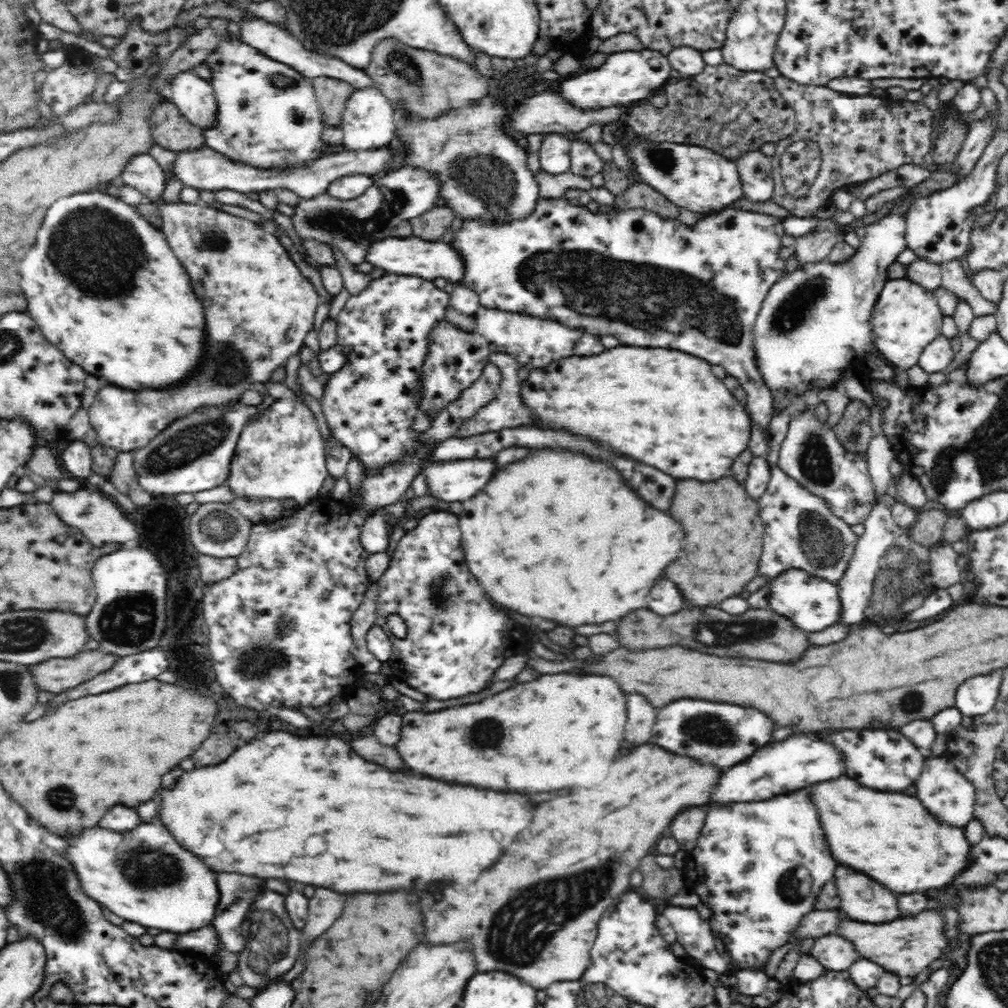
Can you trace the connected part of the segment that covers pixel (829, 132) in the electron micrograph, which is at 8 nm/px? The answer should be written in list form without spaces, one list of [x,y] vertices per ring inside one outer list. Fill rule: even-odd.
[[[782,75],[775,78],[774,83],[797,113],[794,135],[778,142],[776,152],[770,158],[775,181],[771,201],[787,210],[790,216],[812,218],[826,200],[831,200],[830,196],[836,190],[870,181],[903,164],[923,165],[925,155],[934,148],[938,113],[929,110],[923,101],[906,99],[901,104],[870,93],[860,96],[841,94],[826,85],[800,84]],[[798,140],[814,140],[819,143],[822,152],[820,172],[804,198],[790,196],[781,176],[781,157],[786,148]]]

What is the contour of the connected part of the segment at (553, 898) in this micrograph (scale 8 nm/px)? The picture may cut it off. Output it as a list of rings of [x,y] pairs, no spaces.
[[[650,744],[638,746],[632,754],[616,760],[614,766],[610,768],[610,776],[602,782],[602,786],[594,788],[594,790],[586,790],[582,794],[582,800],[580,800],[578,790],[572,790],[566,796],[558,796],[558,798],[554,798],[554,800],[550,800],[546,804],[538,804],[538,808],[534,810],[534,814],[530,818],[530,824],[516,834],[516,838],[506,848],[506,852],[498,858],[498,862],[492,864],[490,868],[482,870],[482,874],[474,882],[458,884],[458,882],[452,882],[448,878],[442,878],[440,884],[434,882],[434,886],[430,890],[424,890],[420,894],[420,902],[418,902],[422,918],[424,918],[424,922],[422,922],[422,926],[424,926],[424,942],[434,946],[468,942],[470,948],[472,948],[474,966],[477,970],[480,972],[504,971],[514,974],[514,976],[520,976],[522,980],[525,980],[536,990],[544,990],[552,982],[579,979],[589,965],[590,952],[598,932],[598,922],[602,920],[603,914],[607,911],[606,908],[609,909],[619,895],[631,889],[628,886],[628,878],[630,878],[632,870],[636,870],[640,858],[650,852],[650,846],[654,846],[658,842],[658,838],[660,838],[658,832],[666,830],[670,820],[682,808],[686,808],[686,806],[702,806],[702,802],[706,802],[706,794],[710,794],[710,786],[714,786],[714,778],[718,778],[718,774],[721,772],[722,770],[717,770],[713,766],[708,768],[708,770],[702,770],[702,766],[694,766],[694,762],[686,762],[686,758],[674,758],[674,754],[666,754],[666,750],[662,750],[660,746],[650,746]]]

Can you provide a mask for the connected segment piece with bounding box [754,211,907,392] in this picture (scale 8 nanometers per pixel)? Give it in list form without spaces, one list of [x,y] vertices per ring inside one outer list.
[[[890,211],[884,218],[865,226],[866,234],[859,240],[859,250],[846,262],[836,264],[820,261],[806,264],[802,268],[798,267],[792,274],[786,273],[770,288],[754,324],[754,351],[758,369],[772,392],[785,390],[784,386],[798,386],[798,390],[808,388],[802,382],[828,382],[828,386],[820,388],[832,388],[838,368],[842,368],[850,360],[853,360],[851,364],[855,360],[863,361],[865,352],[862,350],[874,350],[874,346],[870,346],[872,342],[870,342],[870,326],[866,326],[866,322],[869,322],[866,314],[870,314],[874,298],[878,298],[878,292],[888,280],[885,268],[907,248],[906,225],[904,214]]]

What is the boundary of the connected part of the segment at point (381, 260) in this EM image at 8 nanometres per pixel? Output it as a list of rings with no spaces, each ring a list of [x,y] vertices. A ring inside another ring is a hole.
[[[392,237],[371,242],[363,254],[363,262],[385,270],[386,273],[396,273],[401,275],[420,275],[426,279],[435,280],[444,278],[448,282],[457,282],[463,275],[463,262],[458,253],[452,251],[450,244],[442,241],[427,241],[420,237]]]

